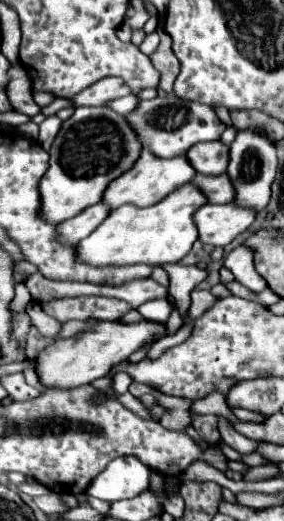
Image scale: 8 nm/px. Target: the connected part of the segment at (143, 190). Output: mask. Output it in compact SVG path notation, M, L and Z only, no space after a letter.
M143 149L137 163L127 173L123 173L121 177L117 177L115 181L111 181L107 185L101 203L105 203L111 211L119 209L121 205L149 207L149 205L159 203L163 197L167 197L177 187L189 183L193 177L195 177L195 169L189 165L189 161L183 155L175 157L175 159L159 159L159 157L151 155L147 149Z

